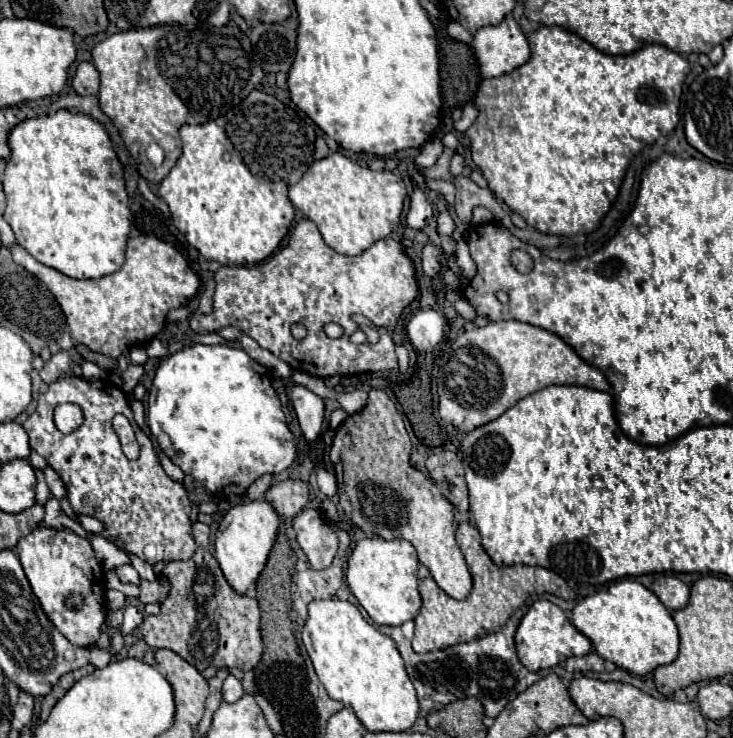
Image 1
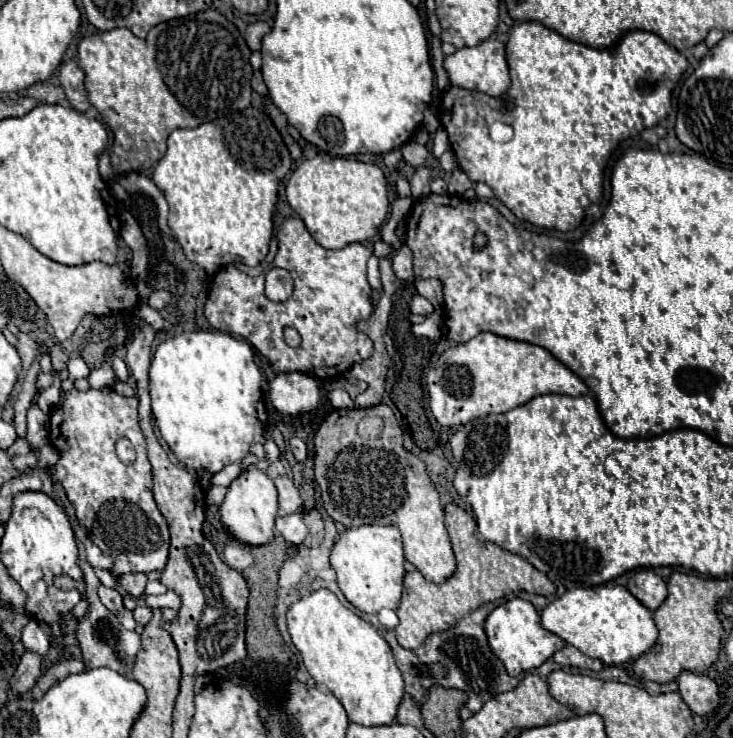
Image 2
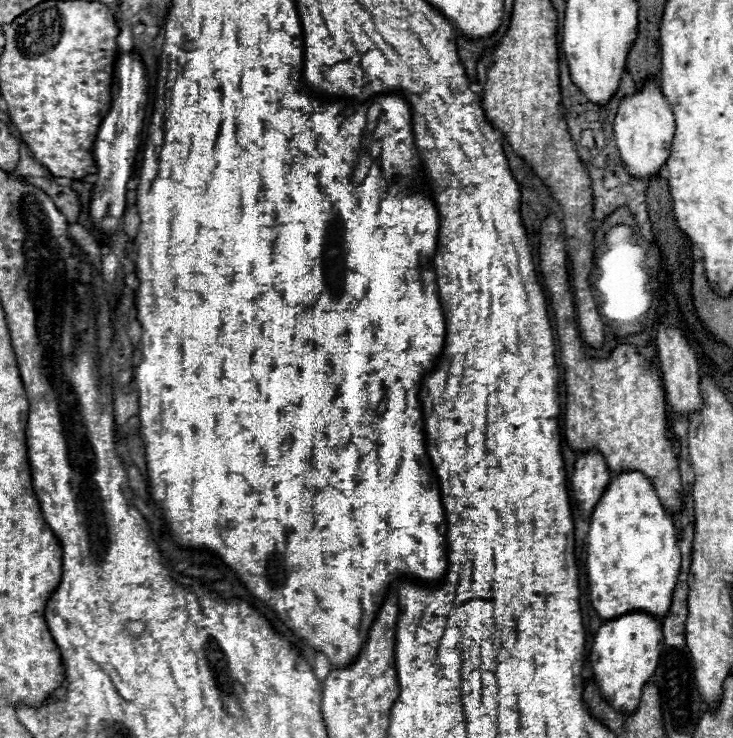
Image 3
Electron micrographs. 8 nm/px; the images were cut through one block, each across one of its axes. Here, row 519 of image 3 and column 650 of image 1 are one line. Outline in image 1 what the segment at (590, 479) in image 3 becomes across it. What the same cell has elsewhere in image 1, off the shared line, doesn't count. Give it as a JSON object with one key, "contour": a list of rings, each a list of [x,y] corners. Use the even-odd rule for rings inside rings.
{"contour":[[[662,574],[660,578],[656,578],[650,586],[650,590],[658,596],[658,600],[668,608],[668,610],[680,610],[688,604],[688,596],[690,596],[690,588],[678,580],[672,574]]]}

